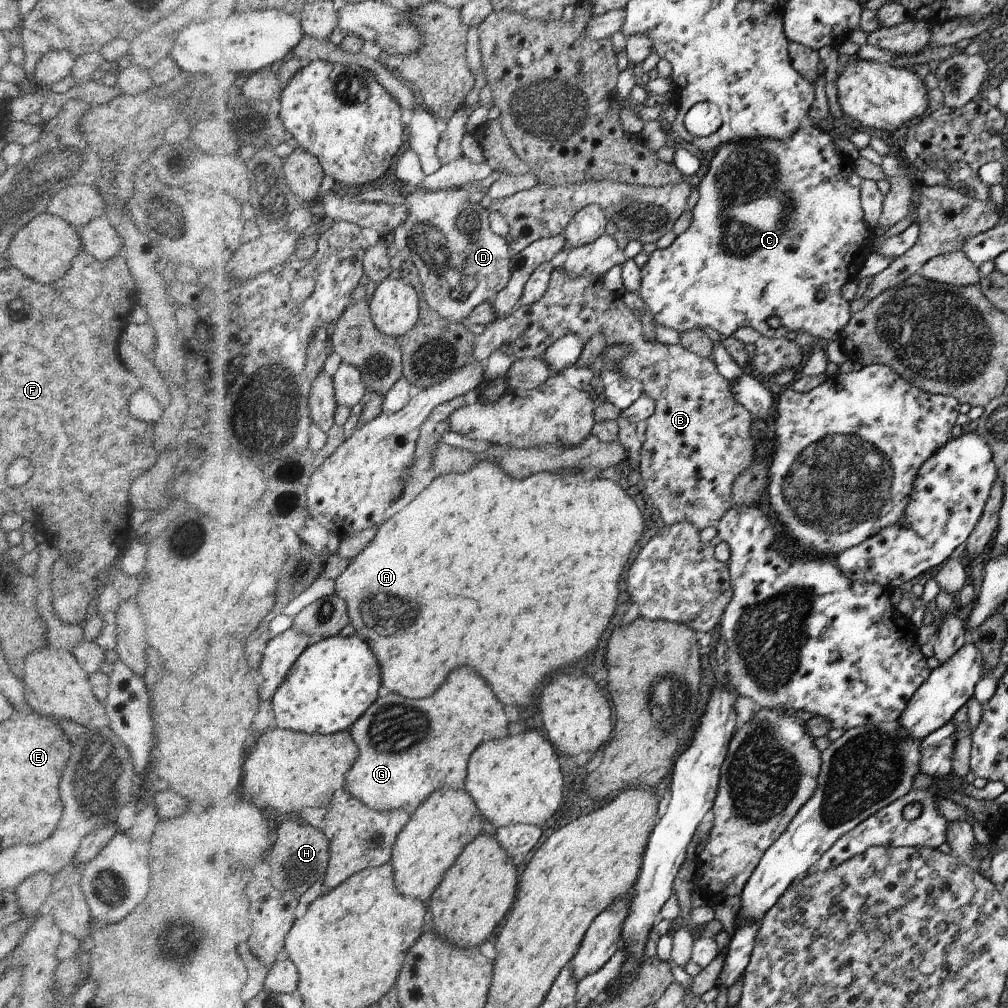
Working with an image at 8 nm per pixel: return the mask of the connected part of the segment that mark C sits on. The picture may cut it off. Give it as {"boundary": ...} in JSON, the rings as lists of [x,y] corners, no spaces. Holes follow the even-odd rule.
{"boundary":[[[807,122],[800,126],[791,139],[777,141],[769,138],[757,138],[736,143],[726,143],[719,148],[713,157],[708,172],[698,181],[696,188],[700,197],[693,208],[693,220],[690,227],[676,237],[674,243],[665,249],[657,249],[648,260],[648,264],[641,269],[641,287],[636,295],[645,302],[646,308],[652,313],[652,318],[658,325],[672,328],[676,332],[710,326],[719,332],[722,338],[734,335],[742,327],[750,327],[757,330],[762,336],[779,339],[786,337],[788,332],[801,334],[806,332],[810,336],[822,338],[822,340],[840,340],[842,330],[851,320],[850,302],[841,294],[840,289],[848,280],[858,278],[858,270],[863,268],[866,258],[870,256],[872,248],[868,248],[868,238],[872,236],[870,228],[864,224],[864,211],[861,205],[860,185],[863,177],[855,171],[852,159],[846,155],[837,154],[832,144],[834,140],[815,123]],[[770,316],[780,318],[780,327],[769,328],[766,321]]]}

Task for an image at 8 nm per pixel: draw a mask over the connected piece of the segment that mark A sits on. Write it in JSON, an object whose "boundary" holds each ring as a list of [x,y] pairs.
{"boundary":[[[480,461],[465,473],[438,477],[416,500],[386,521],[374,542],[337,578],[336,593],[347,600],[351,622],[357,634],[367,640],[379,656],[383,665],[383,684],[392,693],[408,698],[434,696],[458,666],[470,666],[476,668],[476,672],[480,672],[480,676],[484,676],[492,688],[496,688],[496,696],[500,696],[504,704],[526,708],[548,674],[570,666],[596,650],[600,636],[616,612],[620,578],[624,576],[632,548],[642,538],[646,526],[636,502],[617,482],[598,478],[584,482],[580,471],[563,471],[560,473],[562,478],[544,472],[526,480],[512,480],[498,466],[498,462]]]}

